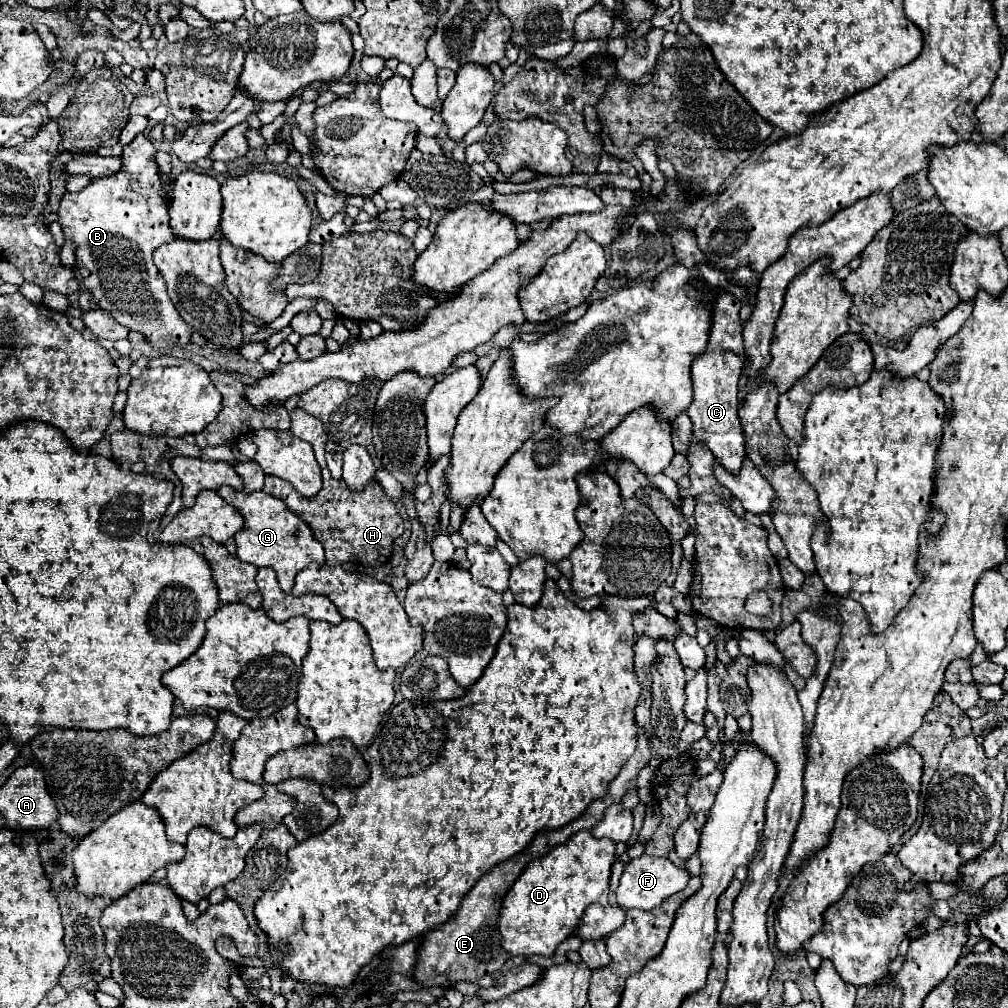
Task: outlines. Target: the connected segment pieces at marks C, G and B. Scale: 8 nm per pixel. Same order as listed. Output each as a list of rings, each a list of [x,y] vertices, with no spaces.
[[[725,290],[717,292],[707,350],[705,354],[697,356],[691,364],[693,402],[687,408],[687,414],[693,422],[695,438],[703,442],[713,452],[715,460],[731,474],[739,474],[745,462],[745,434],[743,434],[741,420],[737,416],[737,382],[745,362],[743,324],[739,318],[739,310],[741,310],[741,300],[737,300],[733,294]]]
[[[221,486],[217,490],[229,504],[233,504],[245,518],[243,528],[235,534],[237,542],[237,558],[241,562],[249,562],[255,566],[271,566],[277,572],[279,586],[285,592],[291,592],[295,574],[309,566],[311,562],[315,564],[325,564],[325,554],[321,542],[315,538],[313,530],[309,524],[305,524],[297,514],[289,512],[287,504],[281,498],[275,498],[267,492],[237,492],[231,486]]]
[[[137,134],[133,142],[123,148],[125,168],[119,174],[113,174],[109,178],[97,178],[85,190],[75,194],[67,192],[61,198],[59,222],[65,236],[77,244],[77,274],[85,288],[91,290],[91,296],[97,300],[99,308],[109,310],[113,318],[129,330],[145,334],[159,348],[173,348],[175,344],[189,342],[193,328],[175,310],[173,302],[167,296],[165,280],[161,278],[157,266],[151,260],[151,254],[157,246],[173,240],[167,212],[167,195],[159,182],[155,154],[157,150],[153,142],[145,134]]]

